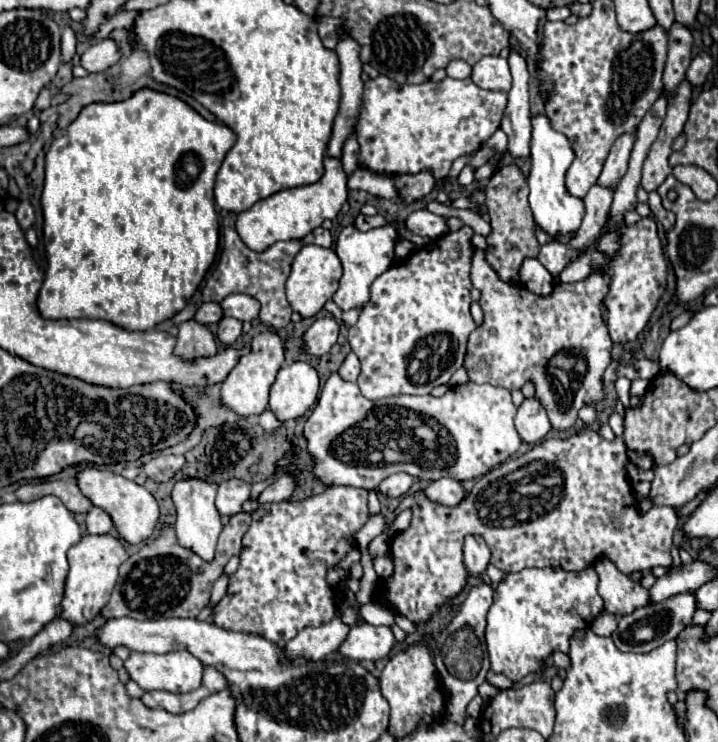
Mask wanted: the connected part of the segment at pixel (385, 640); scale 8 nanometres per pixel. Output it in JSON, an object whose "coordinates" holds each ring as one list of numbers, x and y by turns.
{"coordinates":[[348,607,340,611,340,619,348,623,350,631,344,643,338,647,338,653,352,661,378,661,390,653,396,639,388,627,374,627,366,623,358,607]]}

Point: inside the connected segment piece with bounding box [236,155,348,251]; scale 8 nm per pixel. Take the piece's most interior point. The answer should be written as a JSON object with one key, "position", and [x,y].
{"position":[292,213]}

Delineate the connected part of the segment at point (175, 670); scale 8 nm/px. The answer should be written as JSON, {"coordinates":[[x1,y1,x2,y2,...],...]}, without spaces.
{"coordinates":[[170,651,164,655,130,653,130,657,124,661,124,667,144,691,158,689,158,691,170,691,170,693,188,693,198,689,204,673,204,665,188,651]]}

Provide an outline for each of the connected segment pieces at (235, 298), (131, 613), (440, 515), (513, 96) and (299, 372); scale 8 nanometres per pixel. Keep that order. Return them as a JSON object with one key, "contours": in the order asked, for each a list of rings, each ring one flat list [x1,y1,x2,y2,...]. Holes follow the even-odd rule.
{"contours":[[[242,293,224,297,220,301,220,307,224,311,224,317,234,317,240,321,252,321,258,317,258,311,260,311,260,303,250,295,242,295]],[[236,513,224,525,218,537,218,549,212,563,204,563,196,553,182,547,176,539,174,525,162,523,160,533,144,543,134,555,120,565,118,581,112,589,110,601,102,607,104,619,132,617,132,619,162,619,162,617,196,617,210,601,214,581,222,575,224,565,230,557,242,549,242,537,250,527,252,517,248,513]],[[590,427,578,429,578,433,564,439,544,439,536,443,522,457,510,459,500,467,488,471,476,481,472,491,456,505,444,507,432,503,424,497,422,491,414,493,416,505,412,507,414,517,406,531,392,537,392,559,394,559,394,577,382,583,378,589,378,599,388,605,396,605,410,621,426,621,442,603,456,597,466,583,466,569,462,561,462,543,466,535,482,535,492,551,492,565,500,571,522,571,526,567,562,567,566,571,580,571,596,563,596,559,610,559,618,571,630,575,634,571,650,571,652,567,672,565,670,547,672,535,678,527,678,515,674,507,652,507,648,513,640,513,636,505,636,495,626,475,626,445,622,437,606,441,600,433],[528,463,542,463,544,477,528,485,502,487,502,479,508,473,526,467]],[[510,47,508,63,512,69,512,87,508,91,508,105,500,123,500,129,508,135,508,151,514,157,528,157,530,151,530,103,528,103,528,67,526,59]],[[302,361,284,365,270,387,268,409,280,421,302,417,304,411,316,403,318,389,320,381,312,365]]]}

